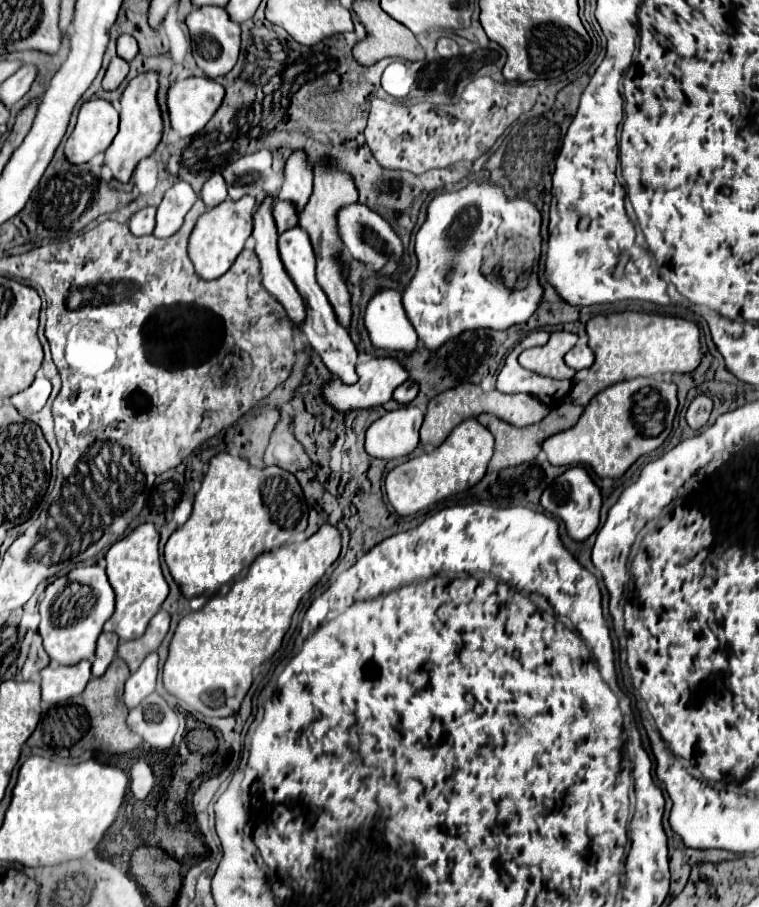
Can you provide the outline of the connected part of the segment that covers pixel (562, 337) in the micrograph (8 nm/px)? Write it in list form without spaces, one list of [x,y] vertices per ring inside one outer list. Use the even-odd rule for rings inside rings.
[[[556,331],[550,335],[550,341],[542,347],[526,349],[520,355],[520,365],[552,379],[572,379],[576,373],[564,363],[564,355],[576,345],[578,335]]]

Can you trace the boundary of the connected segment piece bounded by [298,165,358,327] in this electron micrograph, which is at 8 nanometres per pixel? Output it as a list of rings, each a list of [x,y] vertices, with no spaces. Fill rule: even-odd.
[[[316,165],[314,191],[312,191],[308,207],[304,207],[304,215],[300,215],[300,223],[298,223],[310,235],[310,241],[314,247],[316,279],[318,279],[322,291],[326,293],[340,325],[344,325],[344,327],[350,325],[352,309],[350,309],[350,293],[346,289],[346,279],[344,279],[344,273],[340,271],[342,269],[340,257],[344,255],[344,243],[342,243],[340,231],[338,231],[338,213],[342,207],[346,207],[354,201],[358,201],[358,193],[356,193],[356,187],[354,187],[352,177],[348,173],[340,173],[336,169],[326,171],[322,165]]]

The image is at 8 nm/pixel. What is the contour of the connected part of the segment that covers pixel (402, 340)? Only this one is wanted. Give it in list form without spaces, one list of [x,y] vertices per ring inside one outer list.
[[[384,287],[384,289],[378,289],[374,293],[374,297],[368,301],[368,307],[366,307],[366,313],[364,313],[364,325],[366,325],[366,331],[370,335],[374,349],[398,351],[398,353],[404,353],[404,355],[418,351],[418,335],[416,335],[414,325],[406,317],[398,289]]]

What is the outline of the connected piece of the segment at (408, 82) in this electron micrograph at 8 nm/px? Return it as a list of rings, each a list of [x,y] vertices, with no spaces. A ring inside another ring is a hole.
[[[402,61],[392,62],[381,77],[382,88],[394,97],[403,97],[409,94],[416,84],[416,75],[412,74]]]

